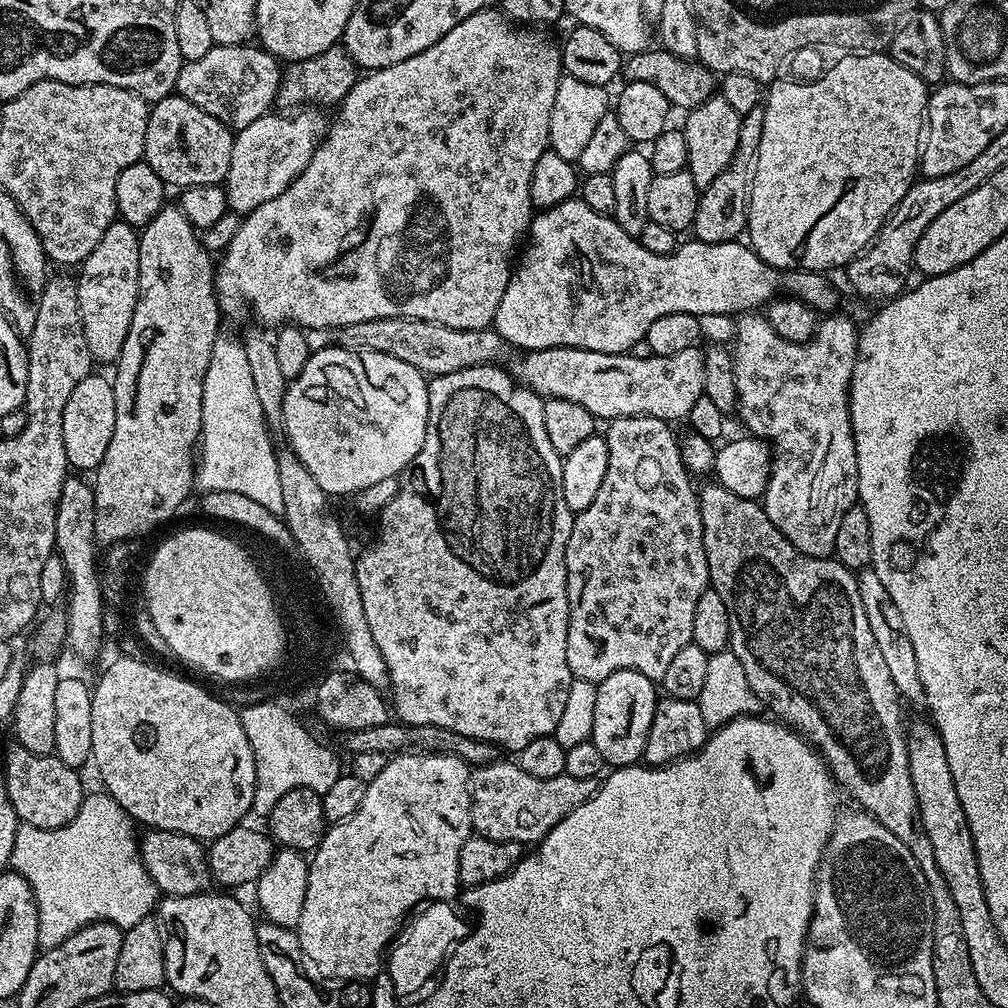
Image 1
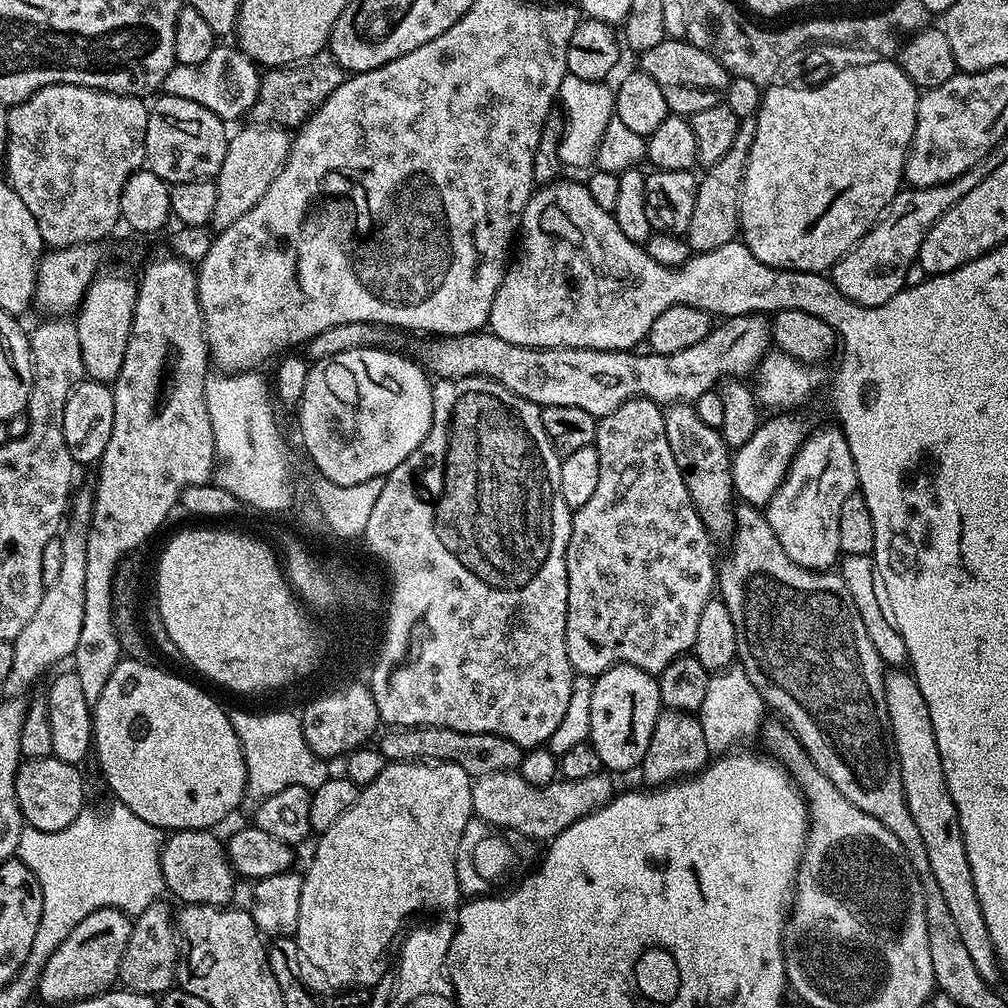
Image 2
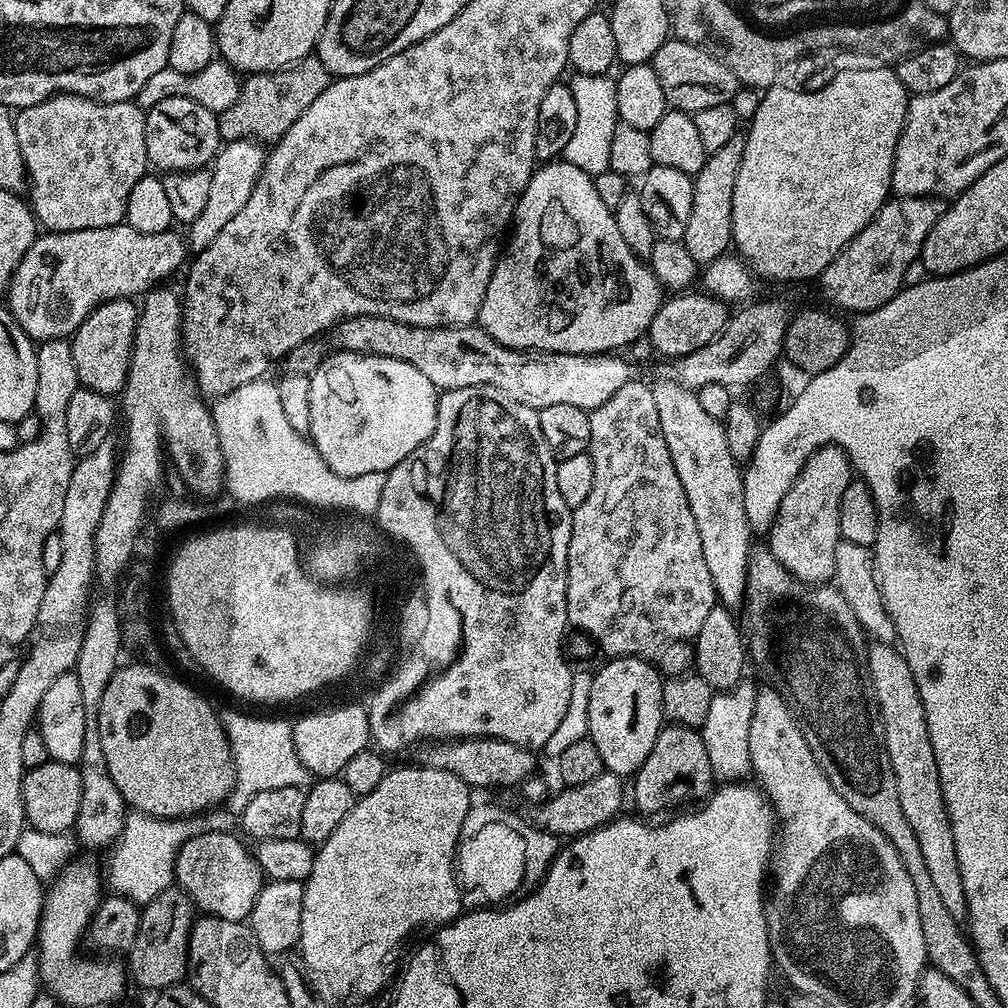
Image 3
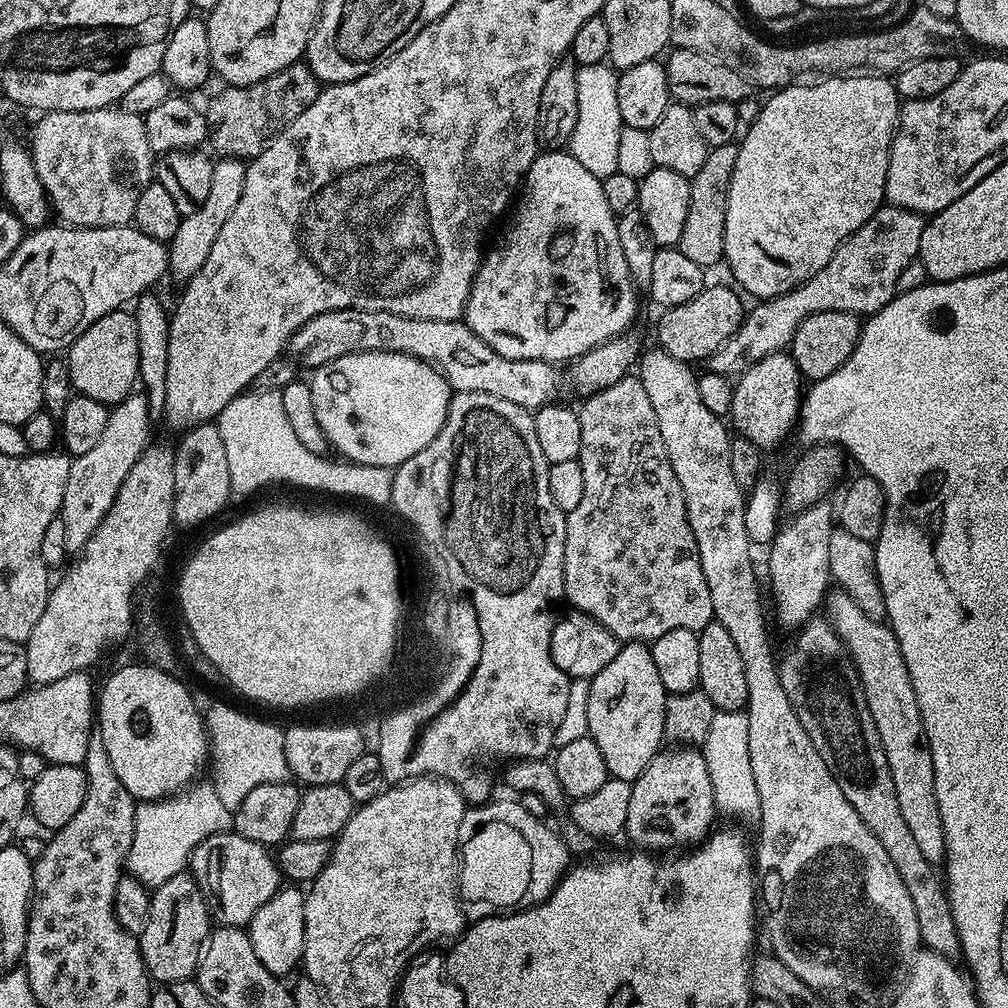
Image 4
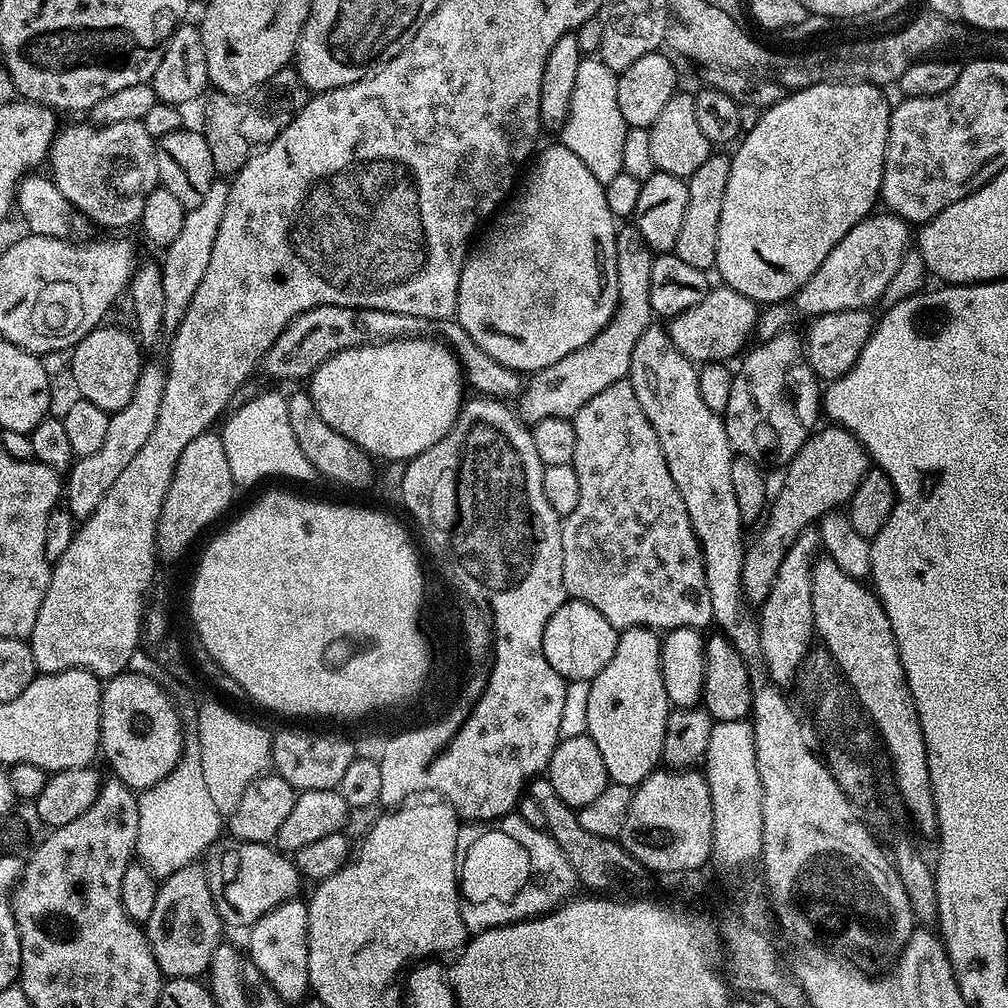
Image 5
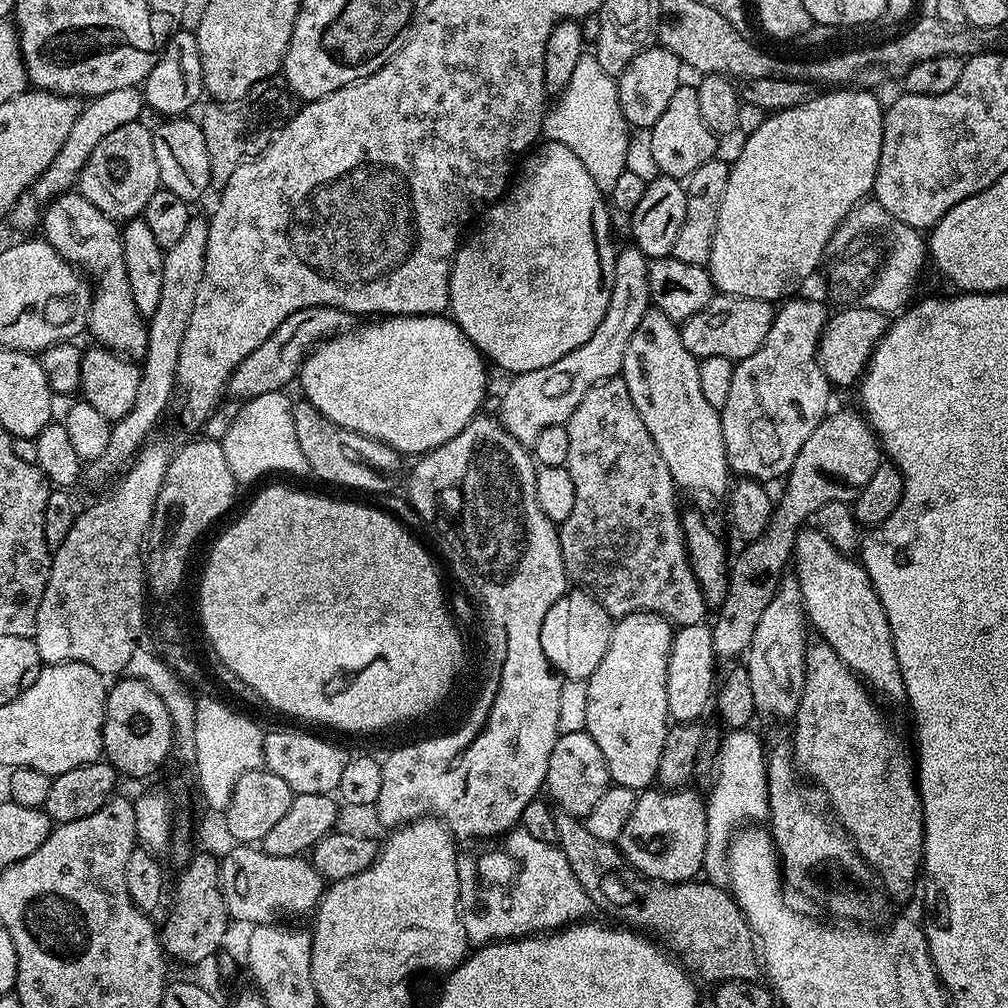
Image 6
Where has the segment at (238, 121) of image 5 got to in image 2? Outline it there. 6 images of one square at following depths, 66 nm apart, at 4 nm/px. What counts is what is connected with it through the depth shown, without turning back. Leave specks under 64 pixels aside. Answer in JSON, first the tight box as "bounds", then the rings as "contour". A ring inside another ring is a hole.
{"bounds":[255,50,346,130],"contour":[[[325,50],[306,58],[297,64],[286,64],[282,68],[270,68],[263,73],[260,85],[260,98],[256,101],[255,111],[269,116],[269,121],[292,130],[304,123],[313,112],[338,90],[345,80],[346,73],[331,52]]]}

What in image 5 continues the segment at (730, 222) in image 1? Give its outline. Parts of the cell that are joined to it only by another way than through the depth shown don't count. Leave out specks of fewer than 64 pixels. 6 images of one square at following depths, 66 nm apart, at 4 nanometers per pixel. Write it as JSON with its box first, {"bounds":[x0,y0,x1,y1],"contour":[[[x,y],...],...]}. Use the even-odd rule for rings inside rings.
{"bounds":[674,154,732,272],"contour":[[[713,154],[694,170],[692,176],[687,177],[688,201],[686,202],[686,214],[682,218],[682,230],[678,230],[678,242],[674,249],[678,258],[690,266],[698,266],[698,270],[708,272],[715,269],[716,251],[718,250],[718,218],[722,218],[722,198],[726,198],[726,182],[730,182],[730,170],[732,169],[731,155],[719,156]]]}

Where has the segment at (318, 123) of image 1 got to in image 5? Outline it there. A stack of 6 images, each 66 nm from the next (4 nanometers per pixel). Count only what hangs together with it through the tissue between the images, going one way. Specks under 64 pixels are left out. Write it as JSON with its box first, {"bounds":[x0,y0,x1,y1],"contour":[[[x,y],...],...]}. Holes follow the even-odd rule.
{"bounds":[159,179,229,333],"contour":[[[227,179],[213,180],[206,198],[202,198],[199,206],[185,211],[182,230],[175,236],[174,242],[170,242],[170,246],[163,249],[164,260],[159,261],[159,266],[164,293],[162,322],[165,333],[175,332],[182,318],[186,318],[186,310],[190,310],[194,290],[198,290],[198,282],[202,282],[203,276],[206,275],[206,265],[210,263],[210,250],[214,250],[214,238],[218,238],[218,226],[222,226],[222,214],[226,214],[229,187]]]}

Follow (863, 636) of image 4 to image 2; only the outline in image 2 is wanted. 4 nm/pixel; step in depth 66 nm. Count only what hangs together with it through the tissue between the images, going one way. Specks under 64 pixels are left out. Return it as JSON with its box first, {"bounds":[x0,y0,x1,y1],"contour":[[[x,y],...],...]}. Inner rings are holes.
{"bounds":[884,670,1002,985],"contour":[[[908,670],[889,671],[884,678],[884,689],[892,745],[902,774],[902,790],[906,794],[906,806],[910,806],[910,818],[914,818],[918,834],[922,834],[922,843],[926,845],[930,874],[934,874],[938,881],[942,898],[954,917],[962,943],[966,945],[978,974],[982,974],[987,984],[999,985],[1002,979],[1000,959],[996,956],[994,942],[990,942],[982,906],[978,906],[978,890],[974,890],[974,874],[970,874],[970,858],[966,858],[966,842],[962,838],[958,810],[946,786],[946,774],[942,774],[942,758],[938,758],[938,741],[934,738],[934,722],[930,722],[926,698],[922,698],[922,690],[918,690],[918,682]]]}

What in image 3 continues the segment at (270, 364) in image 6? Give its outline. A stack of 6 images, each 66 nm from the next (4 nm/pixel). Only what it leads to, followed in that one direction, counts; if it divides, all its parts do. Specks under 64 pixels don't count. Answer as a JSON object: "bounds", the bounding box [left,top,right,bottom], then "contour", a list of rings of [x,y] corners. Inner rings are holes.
{"bounds":[330,316,634,410],"contour":[[[351,316],[345,320],[340,320],[331,329],[330,344],[333,349],[343,350],[346,352],[357,352],[363,356],[381,356],[382,358],[394,358],[402,362],[410,362],[410,366],[414,366],[414,370],[418,370],[422,374],[426,374],[426,378],[430,378],[430,382],[438,390],[450,391],[461,389],[462,387],[493,387],[502,394],[506,394],[506,398],[514,398],[514,402],[522,402],[522,406],[530,406],[537,410],[546,406],[555,406],[560,403],[562,406],[566,402],[570,402],[570,406],[578,406],[579,408],[587,408],[589,410],[602,406],[602,402],[606,402],[614,394],[618,394],[618,390],[622,390],[622,386],[626,386],[626,382],[630,382],[634,378],[632,368],[624,360],[619,360],[616,354],[597,354],[595,356],[579,356],[578,354],[562,354],[561,352],[538,352],[535,350],[518,350],[517,348],[507,348],[502,346],[502,342],[498,342],[490,334],[486,334],[484,329],[479,326],[469,326],[467,328],[427,328],[426,326],[414,326],[406,322],[398,322],[394,318],[386,318],[385,316]]]}

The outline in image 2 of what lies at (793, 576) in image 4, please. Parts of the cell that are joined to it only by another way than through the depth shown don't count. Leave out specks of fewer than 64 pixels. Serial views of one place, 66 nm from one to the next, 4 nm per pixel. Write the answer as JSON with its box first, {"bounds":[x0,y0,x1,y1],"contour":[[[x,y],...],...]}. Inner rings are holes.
{"bounds":[766,427,857,572],"contour":[[[839,427],[820,428],[809,435],[796,452],[792,465],[774,498],[766,506],[770,530],[782,544],[782,550],[798,562],[798,566],[815,572],[827,572],[837,567],[842,553],[838,542],[838,517],[842,502],[857,491],[856,467]]]}

